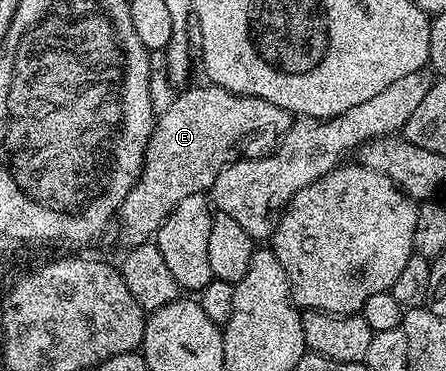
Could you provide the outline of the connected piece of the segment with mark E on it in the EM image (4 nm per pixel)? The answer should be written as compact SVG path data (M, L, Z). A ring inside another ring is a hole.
M211 83L203 84L180 91L185 93L178 94L173 101L171 98L155 118L144 152L140 178L134 183L134 187L130 187L126 199L120 204L118 225L120 221L120 241L124 247L142 245L155 238L160 224L172 214L174 207L178 207L182 199L190 199L190 195L195 193L207 194L214 179L218 179L226 165L268 156L292 125L293 114L287 113L282 107L274 107L274 103L266 103L266 99L231 93Z

